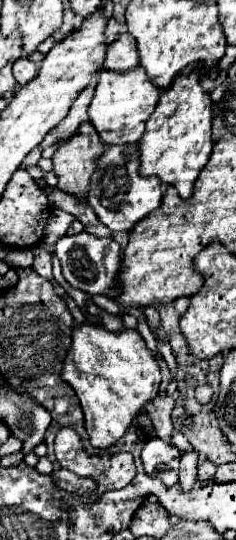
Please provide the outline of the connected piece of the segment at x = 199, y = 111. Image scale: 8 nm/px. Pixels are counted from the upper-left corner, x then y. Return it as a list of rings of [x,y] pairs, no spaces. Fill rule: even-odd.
[[[202,72],[178,75],[174,84],[162,92],[140,140],[142,176],[158,176],[162,182],[172,184],[178,190],[180,198],[186,200],[192,194],[194,180],[206,166],[212,152],[210,124],[212,98],[210,92],[202,86]]]

